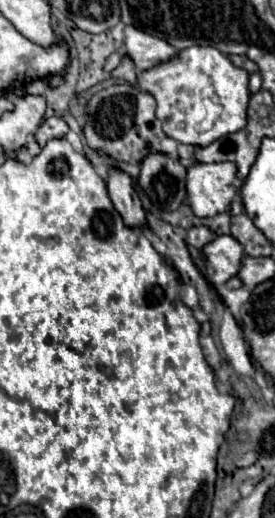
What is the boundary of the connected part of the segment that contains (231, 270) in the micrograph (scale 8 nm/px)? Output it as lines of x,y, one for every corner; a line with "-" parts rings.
216,236
214,242
200,248
200,256
206,262
208,282
216,288
238,276
242,268
244,246
234,236

